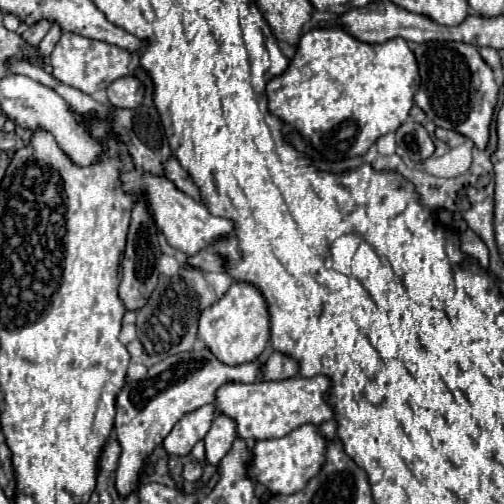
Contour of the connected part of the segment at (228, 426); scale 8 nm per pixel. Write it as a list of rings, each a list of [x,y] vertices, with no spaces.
[[[217,413],[209,433],[205,435],[207,461],[211,465],[217,465],[221,461],[221,457],[227,453],[227,449],[231,449],[231,443],[235,441],[235,437],[237,437],[235,421],[225,413]]]

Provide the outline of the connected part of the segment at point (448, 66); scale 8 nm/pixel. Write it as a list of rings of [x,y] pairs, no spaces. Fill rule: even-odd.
[[[429,41],[415,43],[411,49],[415,53],[421,77],[421,85],[415,93],[415,105],[419,105],[427,119],[437,127],[463,133],[475,143],[475,147],[485,149],[499,85],[495,81],[493,69],[483,61],[477,47],[457,41]]]

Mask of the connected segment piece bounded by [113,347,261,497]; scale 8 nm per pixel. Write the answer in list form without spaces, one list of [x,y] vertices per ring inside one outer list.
[[[207,347],[201,351],[187,351],[171,355],[149,369],[149,377],[143,381],[127,383],[117,395],[117,417],[115,417],[115,435],[121,443],[121,459],[117,469],[117,491],[125,497],[137,489],[141,465],[147,461],[151,451],[171,433],[175,421],[183,413],[195,411],[207,403],[215,403],[215,393],[225,383],[255,383],[261,373],[261,359],[243,363],[243,365],[225,365],[221,363]]]

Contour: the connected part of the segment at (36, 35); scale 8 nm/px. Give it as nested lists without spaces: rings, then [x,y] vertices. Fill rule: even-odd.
[[[39,19],[35,25],[31,25],[23,37],[27,37],[27,41],[31,41],[31,45],[39,45],[39,41],[45,37],[47,29],[51,27],[51,21],[49,19]]]

